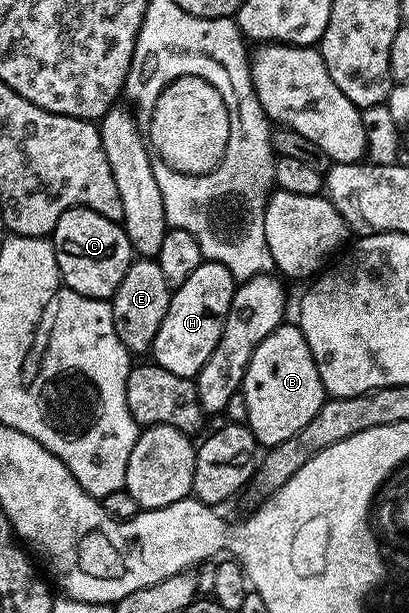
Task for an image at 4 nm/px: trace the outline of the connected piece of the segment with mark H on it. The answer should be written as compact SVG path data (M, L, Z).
M200 262L198 269L194 269L194 273L190 273L190 277L172 292L170 309L166 309L166 317L162 317L162 325L158 325L158 337L152 342L151 362L162 369L170 369L170 373L178 373L178 377L195 380L202 365L210 361L218 337L222 337L226 313L237 286L237 280L232 278L226 265Z

